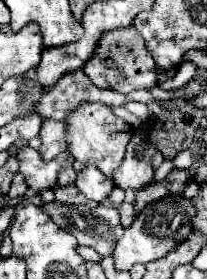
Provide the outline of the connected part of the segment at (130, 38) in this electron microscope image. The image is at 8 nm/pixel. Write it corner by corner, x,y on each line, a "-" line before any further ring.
133,26
111,30
99,38
97,50
85,62
83,72
99,88
109,88
109,90
117,90
117,92
135,90
135,78
149,78
149,72
157,72
155,60
149,54
151,52
147,50
143,38
137,34
137,30

